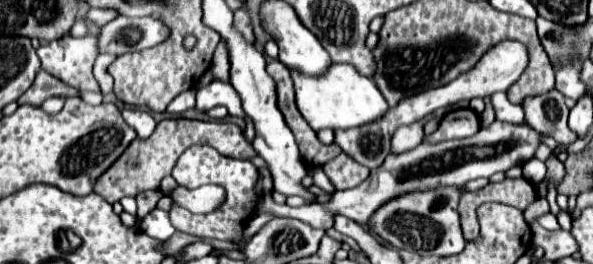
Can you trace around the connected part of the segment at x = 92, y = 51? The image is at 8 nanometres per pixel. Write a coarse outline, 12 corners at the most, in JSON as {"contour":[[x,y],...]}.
{"contour":[[97,36],[37,48],[41,66],[77,90],[99,90]]}

